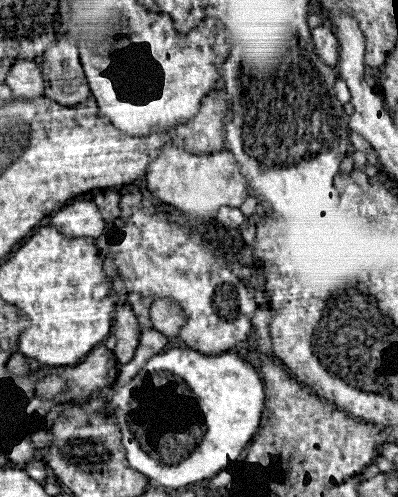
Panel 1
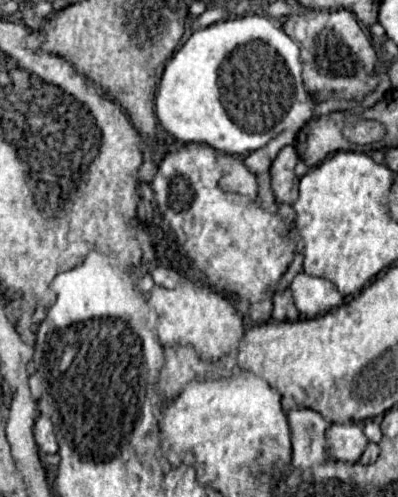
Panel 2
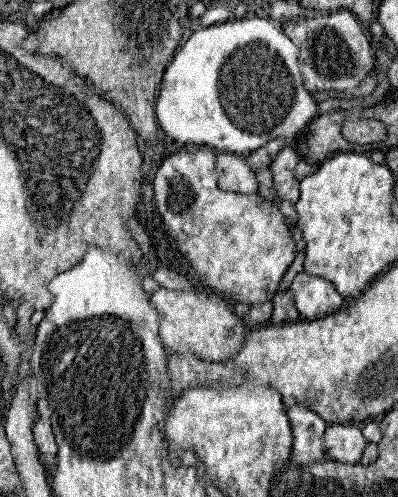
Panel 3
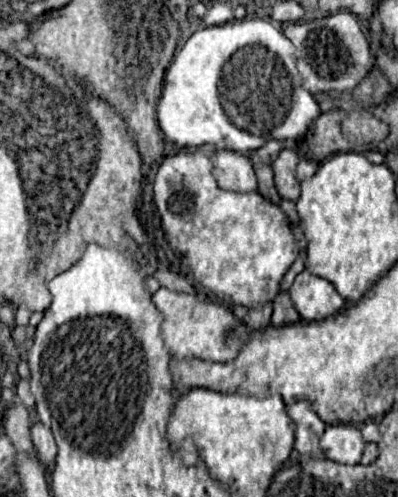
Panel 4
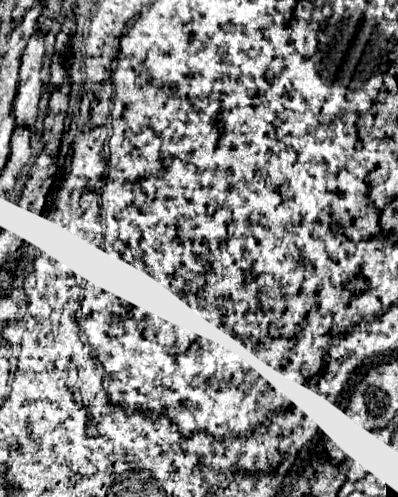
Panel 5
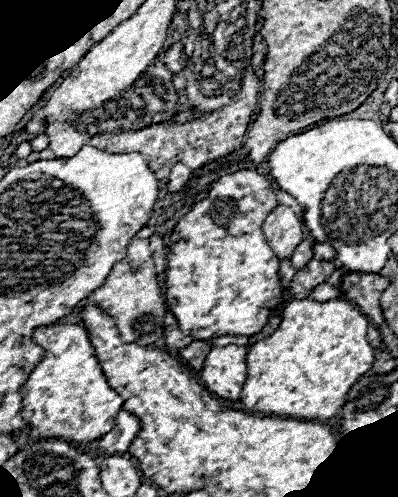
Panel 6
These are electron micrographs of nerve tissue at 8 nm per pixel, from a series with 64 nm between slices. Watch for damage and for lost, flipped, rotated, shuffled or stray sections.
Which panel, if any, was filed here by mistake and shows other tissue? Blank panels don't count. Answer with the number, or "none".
5

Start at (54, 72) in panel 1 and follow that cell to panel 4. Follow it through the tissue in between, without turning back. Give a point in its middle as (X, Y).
(309, 427)

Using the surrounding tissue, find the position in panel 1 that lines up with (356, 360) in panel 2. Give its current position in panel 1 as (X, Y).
(28, 159)

